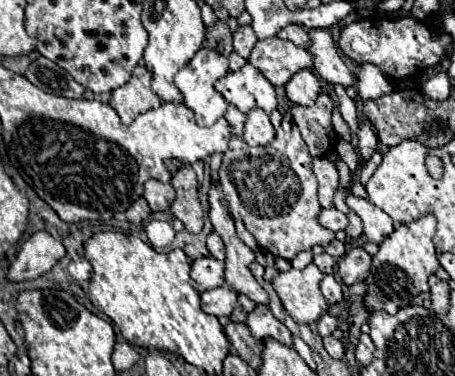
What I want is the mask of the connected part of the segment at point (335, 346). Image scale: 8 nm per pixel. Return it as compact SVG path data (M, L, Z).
M327 336L327 338L323 338L323 344L325 344L325 350L329 352L331 358L337 358L337 360L343 358L343 354L345 354L345 344L343 344L341 340L337 340L337 338L333 338L333 336Z

